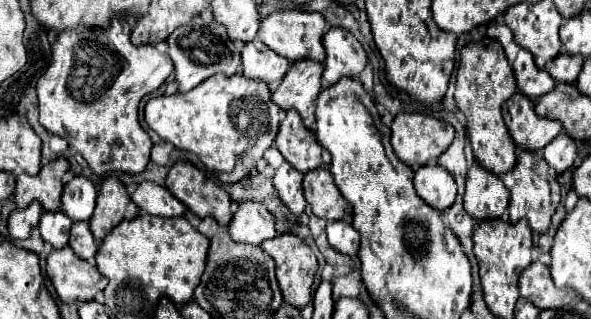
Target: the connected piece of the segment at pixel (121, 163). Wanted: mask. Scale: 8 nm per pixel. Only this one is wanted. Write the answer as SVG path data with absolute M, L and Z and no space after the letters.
M113 18L103 30L63 30L53 44L53 62L37 80L39 122L55 136L67 140L73 152L79 152L95 174L131 172L139 174L149 164L151 138L139 124L139 102L143 96L157 90L173 72L173 62L155 46L133 46L129 40L129 24L123 18Z

